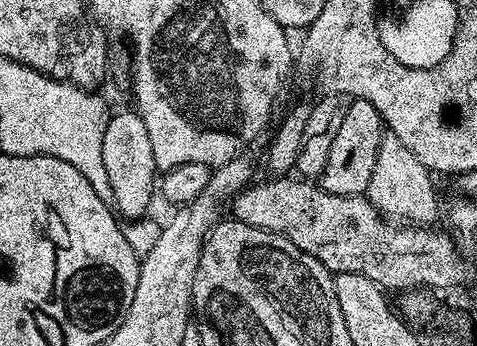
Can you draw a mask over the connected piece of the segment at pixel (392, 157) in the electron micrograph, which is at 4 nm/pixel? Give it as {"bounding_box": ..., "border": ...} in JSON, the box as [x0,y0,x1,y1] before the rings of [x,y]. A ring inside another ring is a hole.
{"bounding_box":[365,132,439,226],"border":[[[384,132],[381,143],[377,147],[377,163],[373,166],[373,176],[369,179],[369,187],[365,196],[378,207],[380,213],[388,219],[412,225],[434,226],[439,217],[439,197],[435,194],[431,170],[397,139],[397,135]]]}

